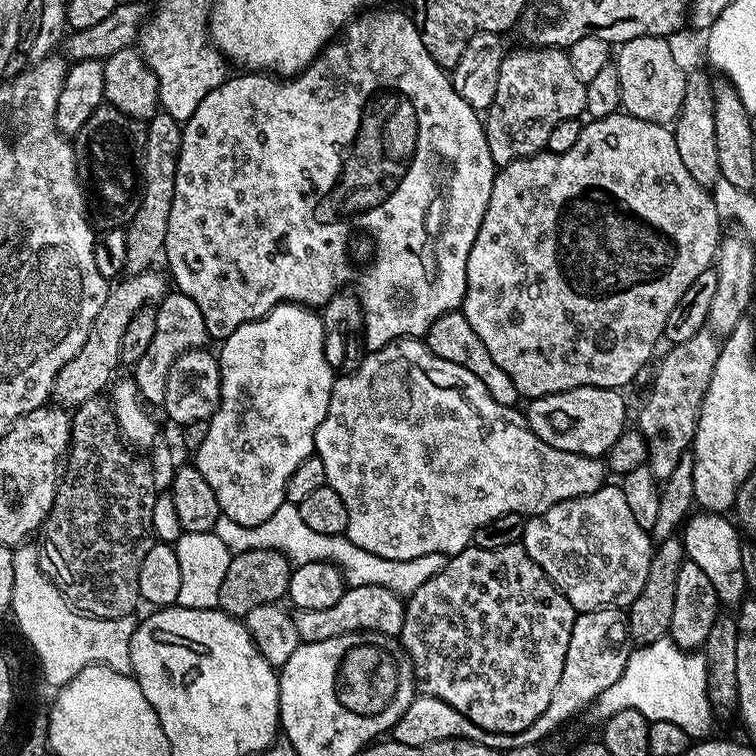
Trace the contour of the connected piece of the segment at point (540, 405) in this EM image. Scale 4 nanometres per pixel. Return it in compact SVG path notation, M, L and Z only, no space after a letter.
M582 386L574 390L566 390L549 396L538 396L526 408L528 429L546 446L554 446L554 450L566 450L570 454L583 456L607 457L610 446L618 442L618 438L626 430L624 424L628 420L628 408L619 391L614 388L595 388Z

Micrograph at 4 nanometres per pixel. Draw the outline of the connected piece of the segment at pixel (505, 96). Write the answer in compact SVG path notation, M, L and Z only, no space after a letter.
M520 46L517 52L509 51L498 70L494 102L490 102L483 117L490 158L494 158L497 166L503 166L545 151L552 127L585 115L584 85L574 74L574 66L570 66L563 48Z

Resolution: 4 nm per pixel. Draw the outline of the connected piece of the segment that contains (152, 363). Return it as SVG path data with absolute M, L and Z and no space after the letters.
M172 290L155 305L155 310L158 330L154 330L154 342L150 342L150 350L146 350L146 354L142 354L142 358L138 358L134 366L137 390L144 404L148 406L162 404L163 392L166 390L166 374L173 362L184 352L205 347L210 340L206 322L202 322L202 310L194 306L194 298L186 298L186 294Z

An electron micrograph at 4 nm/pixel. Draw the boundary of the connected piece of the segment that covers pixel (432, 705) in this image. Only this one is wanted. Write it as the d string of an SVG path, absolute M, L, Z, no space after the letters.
M599 608L593 612L579 613L570 634L562 678L558 678L558 686L554 686L554 698L550 698L550 706L546 706L546 710L542 710L542 714L538 714L538 718L530 722L526 730L487 732L469 724L465 716L458 714L458 710L454 710L454 706L447 704L442 698L420 694L410 702L410 706L406 706L406 714L398 718L390 733L391 739L406 746L426 746L430 742L443 740L473 740L501 750L527 744L539 745L555 728L562 727L571 716L583 713L592 700L598 698L608 686L614 686L614 682L618 682L628 661L629 651L628 617L621 609Z

